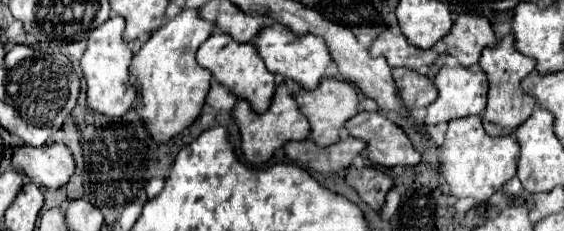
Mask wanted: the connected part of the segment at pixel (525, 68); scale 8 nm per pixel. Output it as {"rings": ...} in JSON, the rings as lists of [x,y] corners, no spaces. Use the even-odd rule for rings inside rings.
{"rings":[[[507,35],[495,47],[483,51],[483,55],[479,59],[479,67],[487,75],[487,81],[489,81],[489,101],[487,101],[485,113],[481,115],[483,129],[491,137],[511,135],[523,121],[529,119],[529,115],[533,113],[533,109],[537,105],[537,101],[533,97],[525,95],[521,89],[521,81],[535,69],[535,61],[521,55],[513,45],[513,35]]]}

